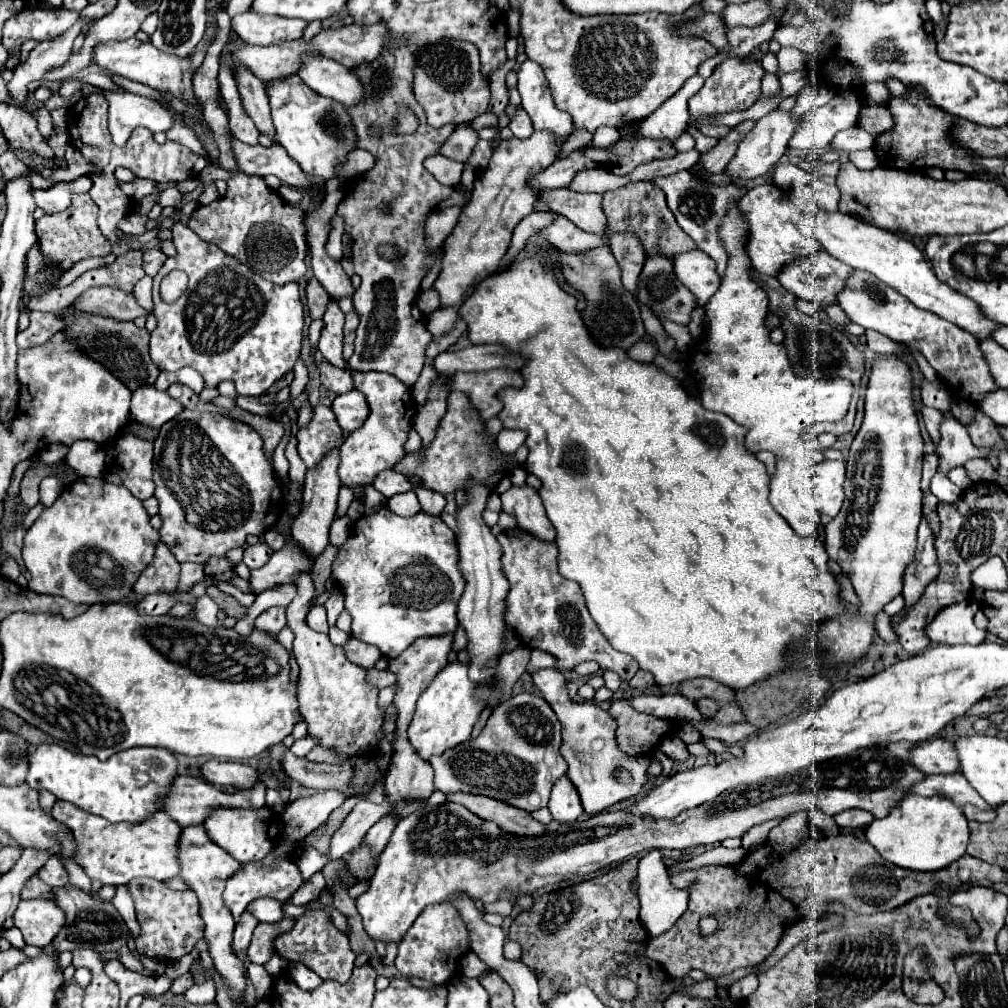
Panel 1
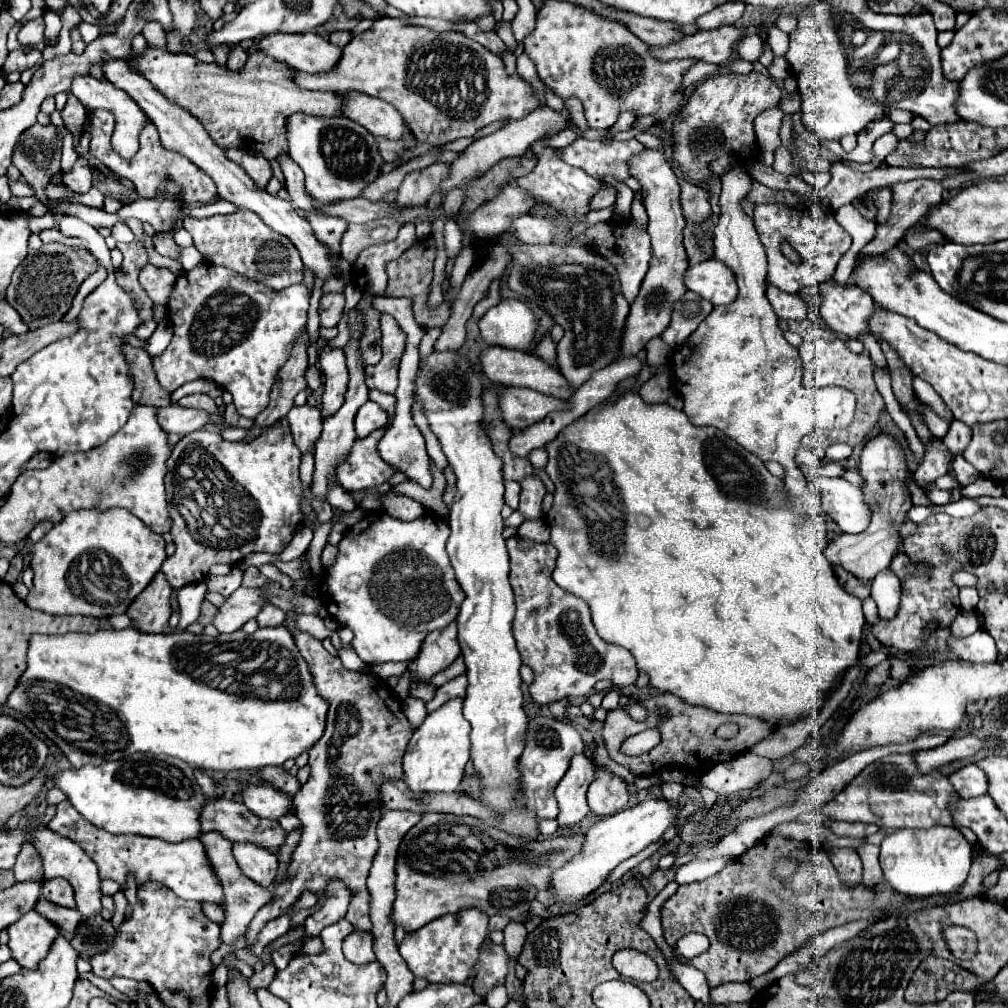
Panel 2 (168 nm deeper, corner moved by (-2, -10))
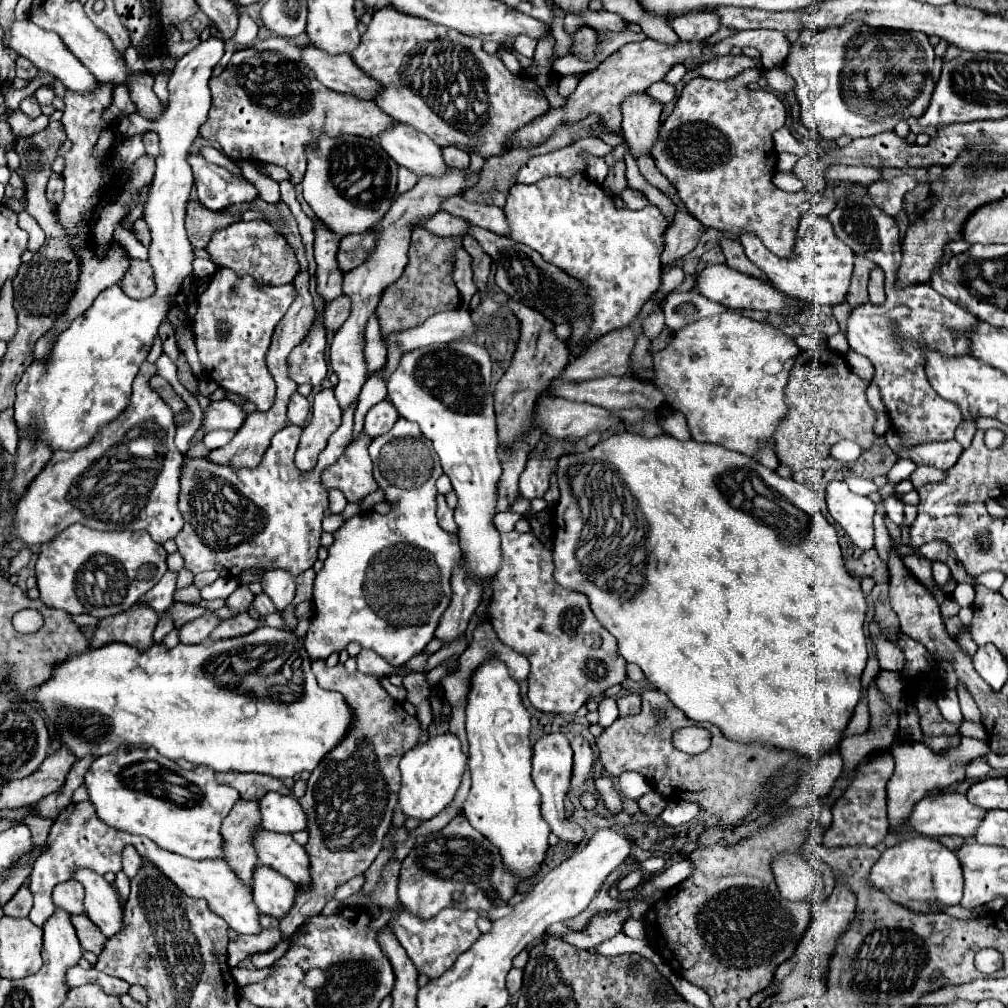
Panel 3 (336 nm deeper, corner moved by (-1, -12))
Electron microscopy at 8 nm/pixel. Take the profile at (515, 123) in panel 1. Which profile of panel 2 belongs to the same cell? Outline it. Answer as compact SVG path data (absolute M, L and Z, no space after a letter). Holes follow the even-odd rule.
M382 17L374 21L374 25L368 31L356 35L344 47L342 59L338 61L334 71L320 73L320 75L308 75L302 71L296 71L296 77L302 89L332 91L332 93L356 91L370 97L378 97L394 105L402 113L406 125L410 127L410 131L418 141L426 141L432 145L446 145L460 137L472 137L476 131L480 131L482 127L494 121L518 120L518 117L524 117L526 113L538 107L538 97L534 95L534 89L522 77L518 77L518 73L508 75L502 59L490 53L480 43L468 39L462 33L454 33L454 31L434 33L426 27L410 25L410 23L404 23L402 19L390 19L390 17ZM462 85L470 93L470 107L460 107L460 101L464 101Z

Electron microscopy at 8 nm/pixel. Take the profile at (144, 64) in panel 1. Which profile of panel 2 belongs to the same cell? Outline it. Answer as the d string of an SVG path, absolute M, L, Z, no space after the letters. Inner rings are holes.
M148 49L146 55L130 59L130 63L170 101L198 117L212 141L222 149L252 149L266 159L278 159L282 153L288 153L286 125L290 115L342 115L342 95L300 89L294 81L294 71L286 63L260 51L254 51L240 71L230 71L218 63L200 63L186 53L168 53L160 49Z

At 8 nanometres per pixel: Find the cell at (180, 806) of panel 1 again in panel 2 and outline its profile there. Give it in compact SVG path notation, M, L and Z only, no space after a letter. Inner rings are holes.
M218 799L218 801L210 801L204 811L202 811L202 831L208 833L208 831L220 831L226 839L230 841L238 841L238 843L252 843L252 845L258 845L262 849L268 849L270 853L278 855L280 847L284 845L286 841L286 831L282 831L282 827L276 823L276 821L266 821L266 819L260 819L258 815L250 813L250 809L246 809L244 803L238 803L238 801L230 801L230 799Z

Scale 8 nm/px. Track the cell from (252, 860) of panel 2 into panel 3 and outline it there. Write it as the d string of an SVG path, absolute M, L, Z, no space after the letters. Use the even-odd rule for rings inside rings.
M257 865L253 871L253 901L261 913L283 917L295 899L295 885L271 867Z

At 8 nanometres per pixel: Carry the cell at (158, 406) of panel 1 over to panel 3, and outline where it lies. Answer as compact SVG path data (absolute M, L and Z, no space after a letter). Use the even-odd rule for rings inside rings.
M229 399L211 401L209 407L203 413L199 431L203 431L203 433L215 431L215 429L231 429L231 431L237 431L243 425L245 417L247 415L243 413L243 409L239 405L235 405L235 403L231 403Z

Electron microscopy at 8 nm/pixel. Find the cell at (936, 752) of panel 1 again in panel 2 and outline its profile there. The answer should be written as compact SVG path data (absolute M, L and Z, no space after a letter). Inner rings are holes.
M966 765L954 775L950 775L950 783L958 791L960 797L980 797L988 793L988 777L976 765Z

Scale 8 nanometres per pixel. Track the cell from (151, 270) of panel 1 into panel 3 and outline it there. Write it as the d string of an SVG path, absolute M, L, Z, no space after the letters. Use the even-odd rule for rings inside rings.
M131 259L129 271L125 273L125 277L121 281L121 289L131 299L147 299L149 295L153 295L153 291L157 291L157 285L153 279L151 265L147 261Z

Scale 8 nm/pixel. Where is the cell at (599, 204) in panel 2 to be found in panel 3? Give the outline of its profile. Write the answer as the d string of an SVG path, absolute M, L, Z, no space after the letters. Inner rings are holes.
M617 163L617 167L609 171L609 175L607 175L607 179L603 181L601 187L603 187L603 191L609 197L619 195L627 187L627 181L625 181L625 163Z

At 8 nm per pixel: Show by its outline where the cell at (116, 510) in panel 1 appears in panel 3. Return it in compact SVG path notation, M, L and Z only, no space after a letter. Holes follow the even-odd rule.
M81 523L69 525L57 539L51 539L49 543L41 545L41 553L35 565L37 575L37 587L39 587L39 599L51 607L51 609L63 609L71 615L87 613L99 619L117 615L121 611L127 611L133 607L145 591L149 591L167 571L167 551L163 545L155 543L149 533L145 531L97 531L91 527L85 527Z

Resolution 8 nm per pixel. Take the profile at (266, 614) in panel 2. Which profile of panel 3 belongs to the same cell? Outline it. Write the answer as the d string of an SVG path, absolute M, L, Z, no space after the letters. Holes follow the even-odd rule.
M265 593L255 595L253 607L255 607L255 611L257 611L261 617L265 617L265 615L269 615L269 613L277 613L277 607L273 605L273 601L271 601Z

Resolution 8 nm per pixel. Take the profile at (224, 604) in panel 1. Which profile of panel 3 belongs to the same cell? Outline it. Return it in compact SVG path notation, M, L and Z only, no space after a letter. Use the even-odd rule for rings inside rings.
M175 603L175 605L169 609L169 613L171 613L173 619L175 619L175 627L183 627L185 623L201 617L203 611L205 611L205 609L203 609L201 605L193 605L193 603Z

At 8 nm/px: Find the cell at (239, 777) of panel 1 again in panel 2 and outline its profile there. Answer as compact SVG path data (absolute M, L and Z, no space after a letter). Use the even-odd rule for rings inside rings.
M264 783L244 785L242 799L244 799L244 805L252 813L258 813L258 817L262 817L262 819L278 821L280 817L284 817L292 811L290 797L284 795L282 791L274 789L272 785L264 785Z

